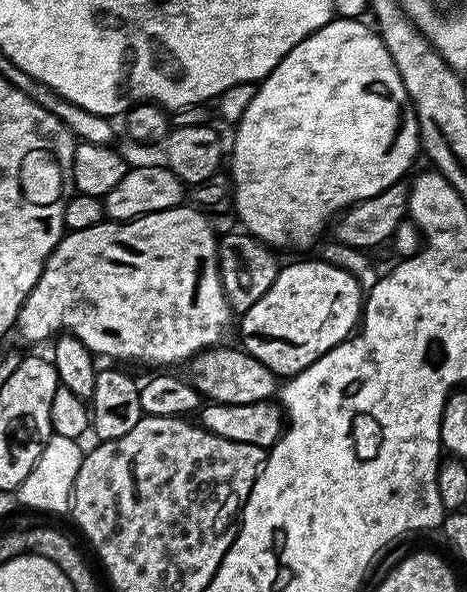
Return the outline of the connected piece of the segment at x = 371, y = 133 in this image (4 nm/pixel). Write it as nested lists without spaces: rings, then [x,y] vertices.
[[[331,18],[324,28],[320,28],[315,34],[310,34],[276,68],[270,75],[257,83],[258,91],[252,96],[252,104],[248,104],[244,116],[236,124],[238,130],[234,134],[234,151],[228,154],[228,173],[232,179],[232,203],[238,218],[242,221],[241,229],[253,238],[259,238],[271,248],[278,246],[295,246],[298,250],[306,250],[322,233],[327,233],[332,219],[339,212],[351,207],[356,202],[363,202],[388,187],[395,186],[397,182],[403,181],[411,173],[410,165],[414,157],[420,154],[417,116],[411,106],[410,98],[406,94],[405,86],[401,82],[400,72],[389,55],[388,48],[382,43],[382,38],[377,29],[365,26],[365,21],[357,18]]]

